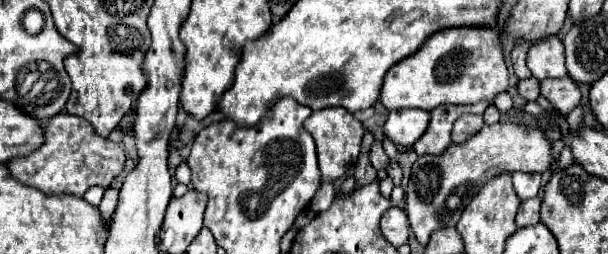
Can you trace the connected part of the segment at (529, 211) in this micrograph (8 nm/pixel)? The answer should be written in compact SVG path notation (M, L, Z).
M540 198L524 200L516 214L516 226L524 228L524 226L530 226L536 222L540 222Z

